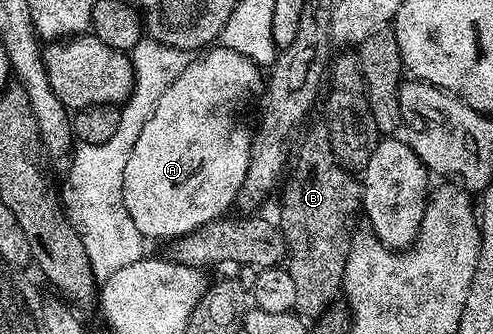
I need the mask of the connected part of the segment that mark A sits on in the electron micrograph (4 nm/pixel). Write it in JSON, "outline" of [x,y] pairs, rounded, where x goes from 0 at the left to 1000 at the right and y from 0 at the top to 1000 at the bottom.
{"outline":[[[448,135],[428,138],[410,162],[394,171],[404,177],[387,174],[357,243],[333,266],[308,350],[300,350],[300,374],[268,434],[260,494],[252,494],[252,626],[260,626],[268,674],[298,719],[355,722],[416,668],[452,653],[465,635],[458,629],[477,617],[487,554],[495,554],[495,518],[503,518],[511,392],[491,371],[491,317],[521,260],[525,269],[533,257],[533,216],[523,216],[525,192]]]}

